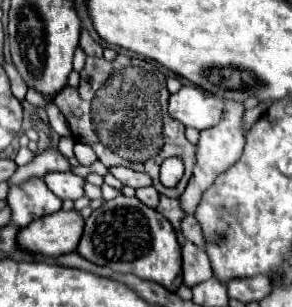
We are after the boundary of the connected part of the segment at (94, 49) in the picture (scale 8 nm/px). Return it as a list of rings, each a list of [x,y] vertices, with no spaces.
[[[81,32],[81,42],[79,42],[79,46],[83,48],[83,52],[87,54],[87,56],[95,56],[95,58],[101,58],[103,56],[103,48],[89,36],[89,32]]]

